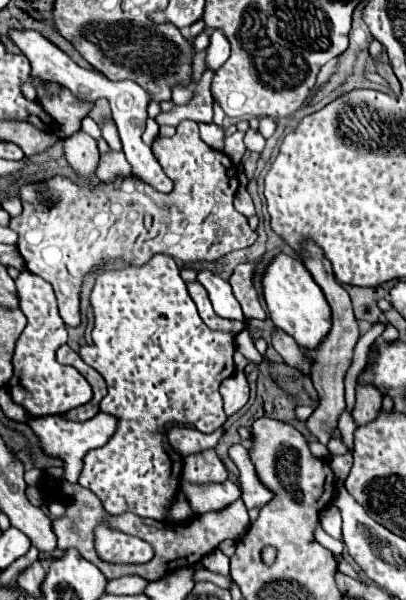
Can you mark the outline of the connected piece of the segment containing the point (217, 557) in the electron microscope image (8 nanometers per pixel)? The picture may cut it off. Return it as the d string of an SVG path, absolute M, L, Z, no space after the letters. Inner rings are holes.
M212 550L208 556L204 556L200 564L211 572L230 577L230 572L228 572L230 560L228 560L220 550ZM210 566L212 566L212 568L210 568Z

